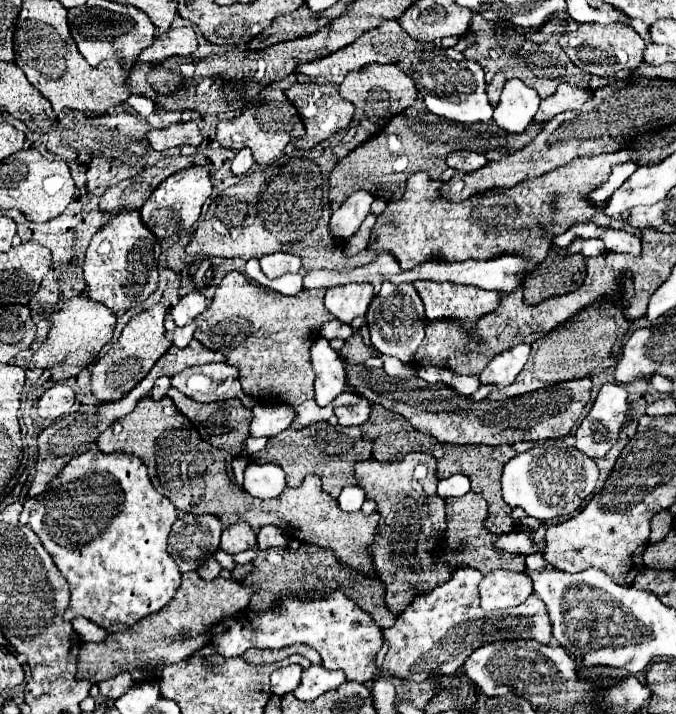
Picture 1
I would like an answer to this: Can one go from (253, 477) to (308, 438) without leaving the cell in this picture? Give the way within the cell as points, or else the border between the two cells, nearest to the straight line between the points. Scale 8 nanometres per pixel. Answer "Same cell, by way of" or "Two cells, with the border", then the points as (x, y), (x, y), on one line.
Two cells, with the border (250, 460), (258, 464), (272, 463), (280, 466), (280, 468), (282, 468), (282, 470), (284, 470), (284, 472), (286, 473), (287, 487)

